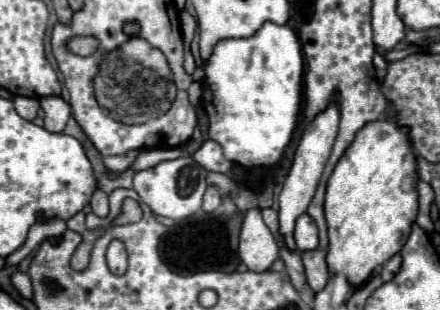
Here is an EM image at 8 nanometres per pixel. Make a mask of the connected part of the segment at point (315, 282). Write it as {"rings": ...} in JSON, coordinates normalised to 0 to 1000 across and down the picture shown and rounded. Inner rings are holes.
{"rings":[[[698,806],[698,813],[684,813],[684,832],[689,832],[689,858],[693,858],[693,890],[698,890],[698,923],[711,935],[711,942],[725,942],[734,935],[734,923],[743,916],[748,903],[748,871],[743,871],[743,852],[739,852],[739,806]]]}

